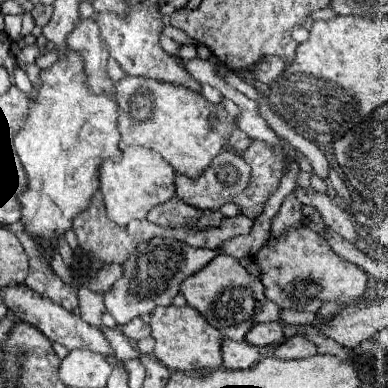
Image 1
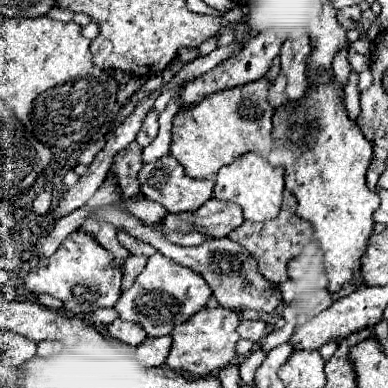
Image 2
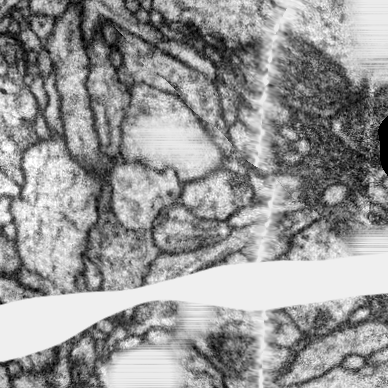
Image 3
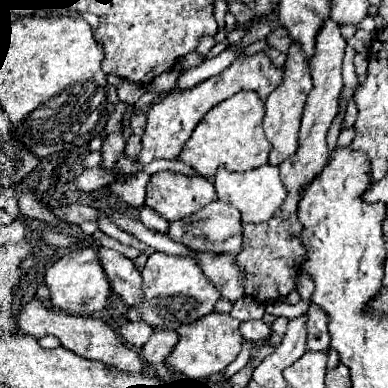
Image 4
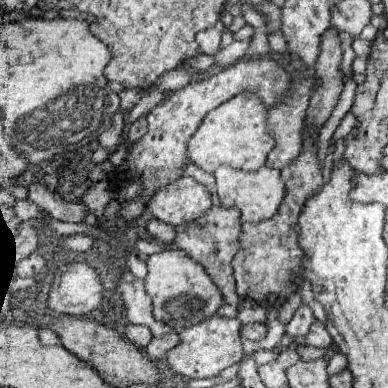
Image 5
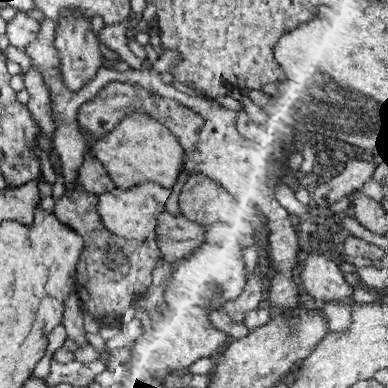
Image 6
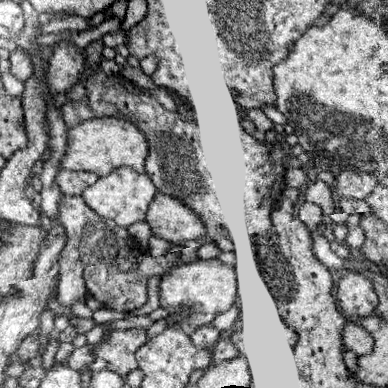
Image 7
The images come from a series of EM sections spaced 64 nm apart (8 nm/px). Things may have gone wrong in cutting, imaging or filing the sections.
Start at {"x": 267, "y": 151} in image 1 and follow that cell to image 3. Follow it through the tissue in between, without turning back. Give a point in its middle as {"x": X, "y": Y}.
{"x": 242, "y": 142}

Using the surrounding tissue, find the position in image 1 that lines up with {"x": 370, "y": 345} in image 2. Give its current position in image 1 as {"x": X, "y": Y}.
{"x": 17, "y": 345}

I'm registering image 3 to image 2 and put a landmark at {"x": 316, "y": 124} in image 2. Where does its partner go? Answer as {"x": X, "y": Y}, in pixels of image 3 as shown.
{"x": 77, "y": 125}

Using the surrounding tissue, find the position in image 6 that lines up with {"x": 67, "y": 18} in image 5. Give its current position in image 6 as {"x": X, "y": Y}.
{"x": 322, "y": 13}

